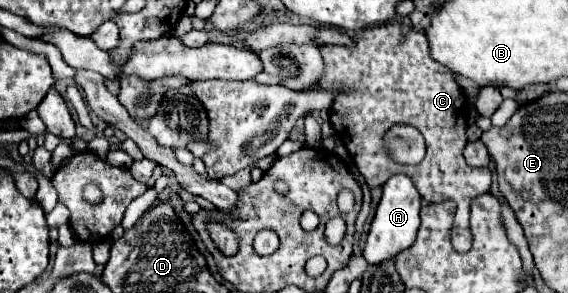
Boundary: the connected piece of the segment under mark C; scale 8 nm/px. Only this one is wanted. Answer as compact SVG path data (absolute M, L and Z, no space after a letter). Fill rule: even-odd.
M385 23L381 27L367 27L367 31L353 35L353 41L355 41L353 47L341 47L341 45L321 47L325 71L319 77L321 79L319 85L327 89L335 87L335 91L339 91L339 95L335 95L335 103L331 105L333 129L343 139L355 165L359 157L359 173L365 177L371 189L385 185L391 175L403 173L415 183L417 191L427 203L441 203L445 199L453 199L457 203L455 225L453 225L453 247L461 253L469 251L471 249L469 205L477 195L483 195L489 191L491 171L487 167L479 167L479 169L469 167L463 159L463 147L467 145L465 131L467 131L467 115L469 115L467 95L463 93L455 75L447 67L431 59L427 37L423 31L411 29L403 33L401 23ZM398 123L413 125L423 135L427 145L427 155L419 165L397 165L397 161L393 161L393 157L385 149L383 136L390 127Z

